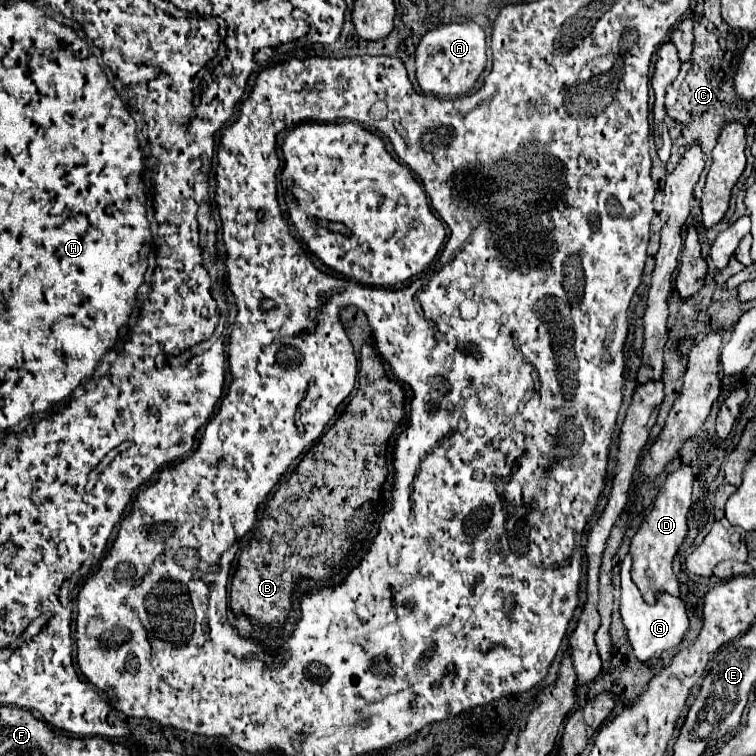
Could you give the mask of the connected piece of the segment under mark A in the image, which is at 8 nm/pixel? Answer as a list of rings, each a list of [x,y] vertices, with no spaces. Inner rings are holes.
[[[474,22],[450,24],[430,30],[422,36],[416,48],[416,80],[424,94],[434,96],[464,96],[478,82],[486,68],[486,34]]]

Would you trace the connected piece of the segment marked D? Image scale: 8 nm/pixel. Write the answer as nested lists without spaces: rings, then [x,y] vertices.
[[[688,464],[676,470],[674,474],[670,474],[664,488],[656,496],[652,510],[646,514],[640,530],[632,538],[632,544],[630,544],[632,580],[640,588],[648,604],[654,604],[660,592],[668,592],[670,596],[680,598],[680,586],[678,586],[678,578],[672,572],[672,562],[674,562],[674,556],[678,554],[678,548],[688,536],[688,510],[692,504],[690,502],[692,482],[694,482],[694,474]]]

